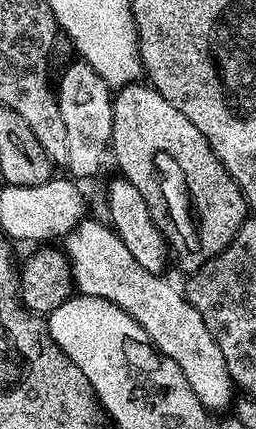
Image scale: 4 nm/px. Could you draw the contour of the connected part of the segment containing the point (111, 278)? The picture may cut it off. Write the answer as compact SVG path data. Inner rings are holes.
M82 220L66 236L67 242L75 289L85 298L100 298L125 310L148 333L153 346L182 368L205 410L228 410L234 402L234 383L228 375L226 360L222 360L222 348L218 348L202 316L198 316L183 293L160 278L164 276L142 268L111 225L103 221Z

